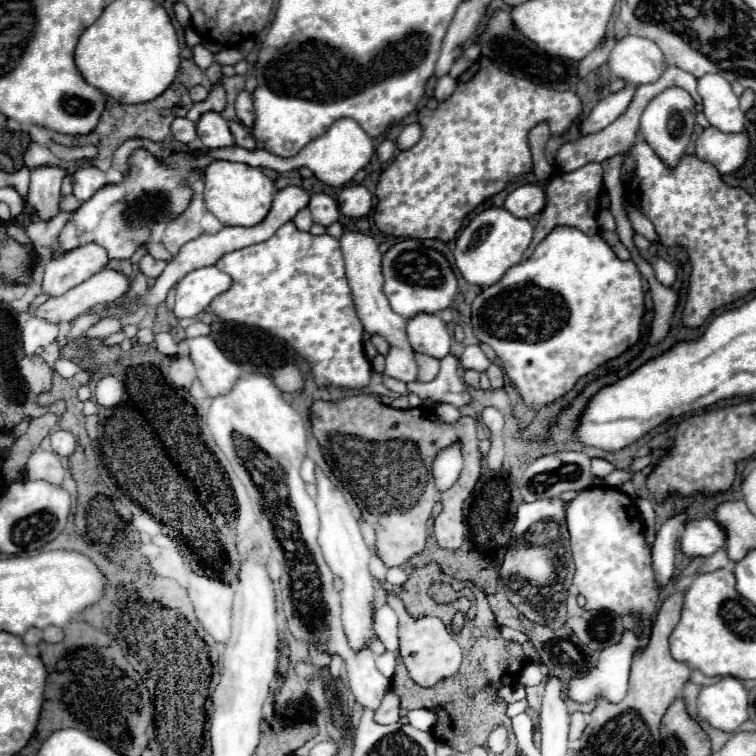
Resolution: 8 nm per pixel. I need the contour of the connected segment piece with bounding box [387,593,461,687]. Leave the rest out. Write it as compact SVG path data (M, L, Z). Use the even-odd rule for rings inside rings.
M389 593L387 603L393 607L393 611L399 617L399 645L401 645L401 657L409 671L409 677L419 687L433 687L439 679L443 679L443 673L455 673L461 665L461 649L453 635L449 635L447 625L437 617L423 617L423 621L413 619L405 607L403 601Z

